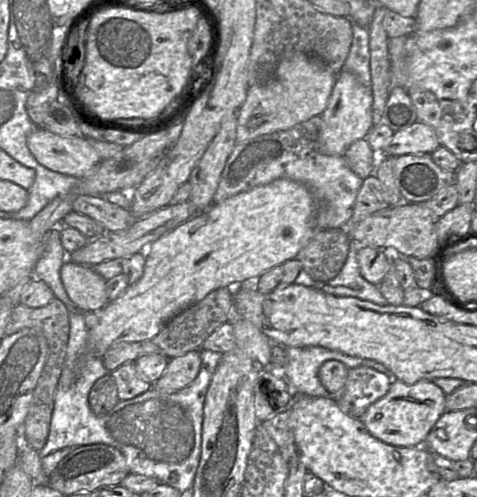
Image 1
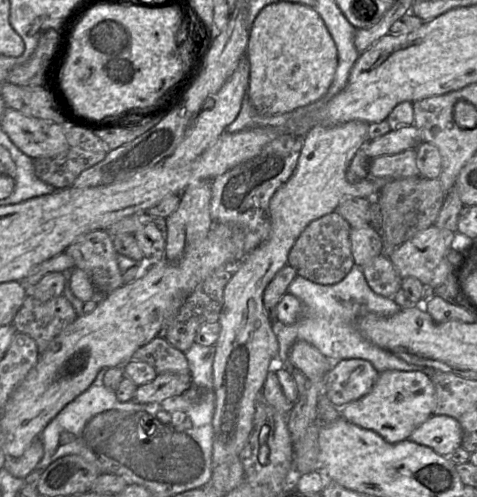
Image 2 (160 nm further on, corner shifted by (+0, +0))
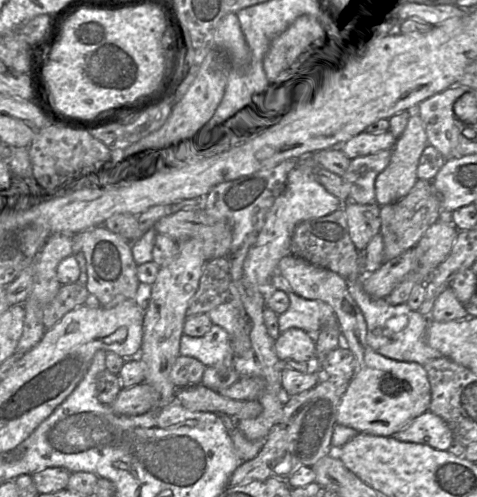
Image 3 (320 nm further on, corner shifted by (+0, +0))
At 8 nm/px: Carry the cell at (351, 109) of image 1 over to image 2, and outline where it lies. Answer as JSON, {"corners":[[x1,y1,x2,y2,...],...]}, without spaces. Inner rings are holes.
{"corners":[[350,121,333,127,324,127,321,125,315,125,309,130,309,132,303,138,303,146,302,146,302,150,295,171,293,172,291,177,276,190,276,192,273,194,273,196,270,199,269,212,270,212,270,219,271,219,271,232,269,236,258,246,256,246,253,250,251,250,245,255,243,260,238,265,238,269,232,274,231,279,225,286,223,306,219,317,221,331,217,343,215,345,216,353,215,353,214,364,213,364,213,392,215,394,215,410,214,410,213,420,212,420,213,432,214,432,213,453,212,453,213,467,220,465,228,456,240,455,241,451,245,447,248,438,250,436,250,433,253,429,256,398,258,397,259,393,263,389,263,385,267,373,269,372,270,363,272,359,278,354,279,344,274,334,274,331,272,329,272,324,269,321,269,318,267,317,267,314,263,306,263,293,265,288,271,282,271,280,274,278,277,272,288,264,287,259,291,248,293,247,294,243,296,242,300,234,303,232,303,230,311,222,327,214,330,214,334,211,337,211,338,205,340,204,343,198,353,197,353,196,361,197,361,198,373,198,387,183,392,181,390,179,375,178,371,176,363,179,361,182,355,185,352,185,347,181,346,172,350,162,352,161,356,153,361,148,363,148,364,145,368,142,368,126,369,124,363,121]]}

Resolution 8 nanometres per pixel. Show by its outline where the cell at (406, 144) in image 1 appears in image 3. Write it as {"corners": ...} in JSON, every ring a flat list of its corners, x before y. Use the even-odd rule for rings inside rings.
{"corners":[[363,132,338,148,350,159,376,154,380,151,391,150,395,146,397,138,392,133,370,134]]}

